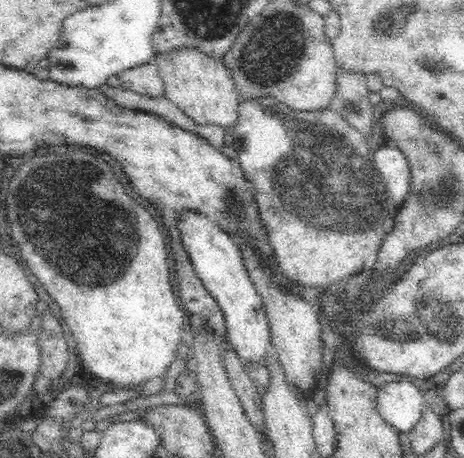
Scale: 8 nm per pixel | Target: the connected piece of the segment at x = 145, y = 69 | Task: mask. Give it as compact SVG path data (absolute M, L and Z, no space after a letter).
M153 60L128 68L118 76L121 84L135 93L144 94L152 99L167 98L159 67Z

